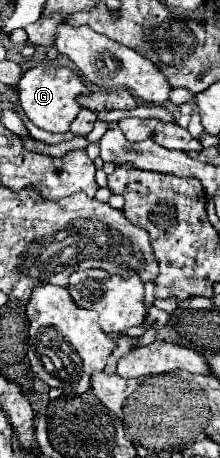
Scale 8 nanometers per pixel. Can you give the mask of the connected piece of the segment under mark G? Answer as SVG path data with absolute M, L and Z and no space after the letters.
M35 66L27 70L19 82L19 100L27 114L27 118L41 130L63 134L69 130L71 122L79 114L81 106L77 102L77 96L95 92L95 86L81 80L73 70L69 68L55 68L55 66Z

